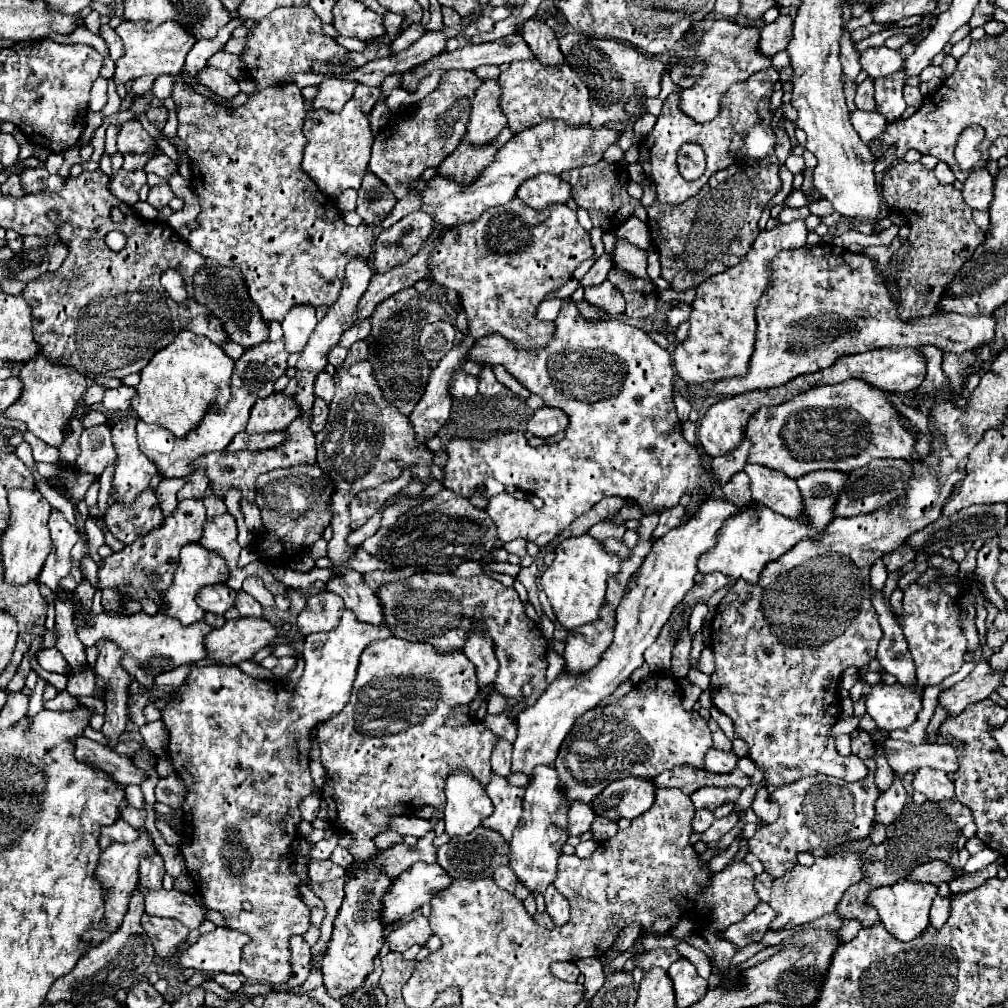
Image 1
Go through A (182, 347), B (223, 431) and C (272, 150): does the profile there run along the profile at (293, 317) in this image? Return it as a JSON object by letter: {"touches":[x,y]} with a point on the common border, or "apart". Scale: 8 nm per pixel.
{"A":"apart","B":{"touches":[284,346]},"C":{"touches":[295,306]}}

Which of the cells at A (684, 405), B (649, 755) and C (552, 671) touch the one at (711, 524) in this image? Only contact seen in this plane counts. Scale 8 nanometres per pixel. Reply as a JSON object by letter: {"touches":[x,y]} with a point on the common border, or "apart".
{"A":"apart","B":{"touches":[569,731]},"C":{"touches":[555,678]}}

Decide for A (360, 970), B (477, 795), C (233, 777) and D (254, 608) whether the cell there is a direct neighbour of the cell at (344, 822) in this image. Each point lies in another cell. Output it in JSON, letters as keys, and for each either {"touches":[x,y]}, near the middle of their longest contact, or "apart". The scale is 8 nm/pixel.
{"A":{"touches":[363,859]},"B":{"touches":[453,770]},"C":{"touches":[354,678]},"D":"apart"}

